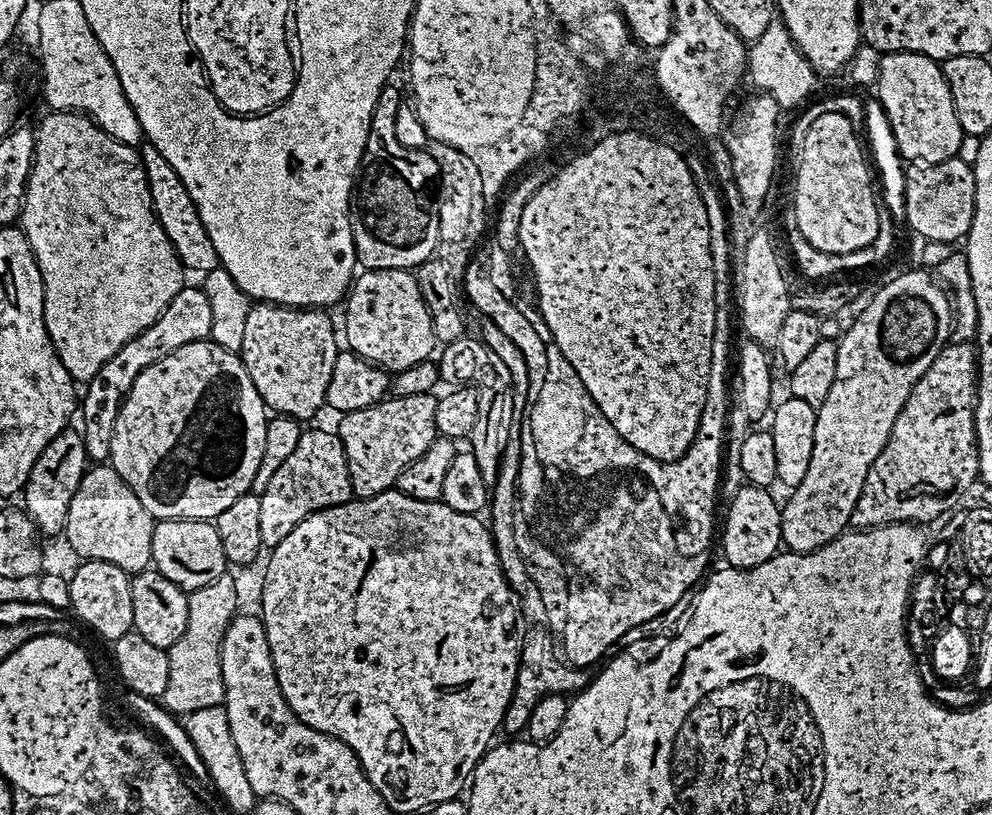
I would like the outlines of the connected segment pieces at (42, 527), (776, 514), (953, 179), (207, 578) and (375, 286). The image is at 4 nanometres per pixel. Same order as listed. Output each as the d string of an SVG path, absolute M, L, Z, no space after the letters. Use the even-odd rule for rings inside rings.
M72 431L61 432L48 443L42 450L42 454L38 454L38 458L28 475L28 482L22 489L25 504L23 507L41 533L63 533L64 519L68 513L70 498L78 486L78 482L84 477L86 465L89 463L89 461L87 462L88 452L84 449L83 438Z
M743 486L732 496L728 504L728 517L724 520L724 533L719 533L718 544L724 551L723 563L729 568L753 568L771 560L781 547L780 510L773 494L767 488Z
M959 158L907 169L904 177L906 224L924 236L925 241L957 242L967 237L976 209L976 179L972 169L973 165Z
M161 520L152 525L152 564L170 582L191 593L218 580L229 567L215 523L206 520Z
M374 268L371 270L364 270L359 273L353 279L350 285L350 291L346 296L346 303L343 305L344 308L344 336L342 332L342 340L344 340L349 349L355 352L357 356L360 357L361 360L368 361L369 364L377 365L389 373L395 374L397 372L401 372L402 370L406 370L410 366L414 366L415 364L421 364L424 360L429 359L433 354L432 347L437 347L438 341L436 339L436 335L432 333L432 319L430 318L430 314L428 313L428 307L426 306L426 302L422 298L422 294L420 293L420 287L418 286L418 282L416 281L415 275L409 269L406 268Z

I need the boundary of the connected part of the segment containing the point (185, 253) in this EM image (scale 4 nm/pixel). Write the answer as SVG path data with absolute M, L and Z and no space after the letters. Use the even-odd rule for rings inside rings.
M143 143L139 149L139 154L140 160L143 162L155 216L158 218L163 232L170 239L171 245L174 246L183 267L187 271L191 273L194 271L197 274L203 274L218 268L220 259L217 256L217 250L214 248L209 234L206 233L201 215L198 214L197 207L194 206L186 186L183 186L178 178L177 172L152 144Z

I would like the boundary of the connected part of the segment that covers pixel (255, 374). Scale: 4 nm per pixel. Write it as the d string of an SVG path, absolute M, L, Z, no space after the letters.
M263 302L249 307L238 355L264 399L265 409L307 422L319 408L325 407L326 386L338 351L338 336L332 333L326 315L322 310L299 310Z

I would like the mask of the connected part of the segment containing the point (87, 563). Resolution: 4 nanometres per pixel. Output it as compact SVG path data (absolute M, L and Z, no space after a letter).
M84 560L68 580L71 611L76 611L81 622L89 624L98 635L105 636L108 642L115 642L133 631L134 606L130 606L131 585L129 573L123 572L118 566L101 560Z

